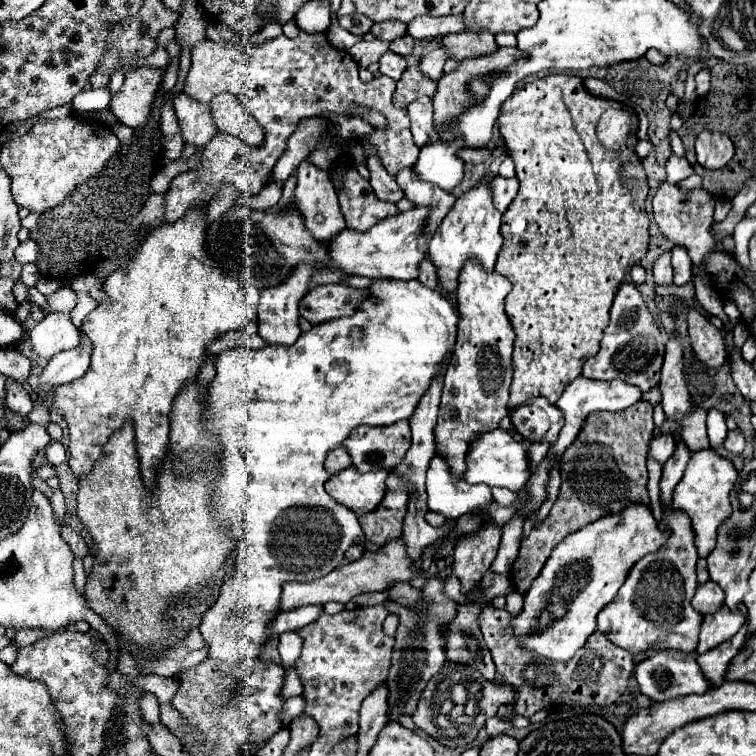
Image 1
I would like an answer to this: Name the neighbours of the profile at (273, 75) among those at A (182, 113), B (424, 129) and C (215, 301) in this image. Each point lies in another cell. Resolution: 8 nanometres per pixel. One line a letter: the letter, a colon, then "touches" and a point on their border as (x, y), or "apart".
A: touches (194, 98)
B: touches (410, 129)
C: touches (185, 214)

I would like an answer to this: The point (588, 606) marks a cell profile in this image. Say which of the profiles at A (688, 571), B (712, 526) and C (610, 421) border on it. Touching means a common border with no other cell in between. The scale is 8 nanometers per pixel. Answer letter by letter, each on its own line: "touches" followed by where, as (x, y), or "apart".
A: touches (630, 571)
B: apart
C: touches (580, 529)

